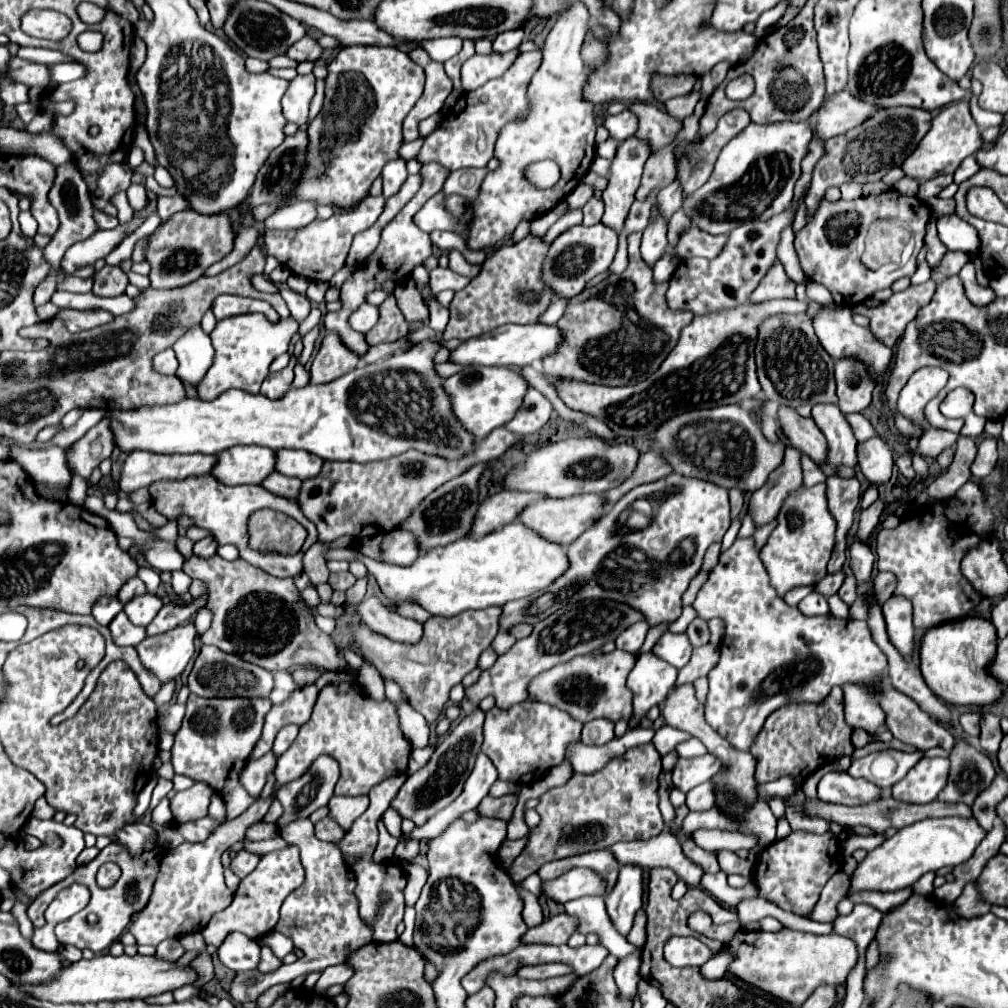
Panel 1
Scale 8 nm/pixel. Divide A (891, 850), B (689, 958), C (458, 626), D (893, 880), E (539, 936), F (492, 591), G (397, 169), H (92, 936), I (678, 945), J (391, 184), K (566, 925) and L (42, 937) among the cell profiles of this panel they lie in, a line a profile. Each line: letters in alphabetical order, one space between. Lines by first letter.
A D
B I
C
E K
F
G J
H
L

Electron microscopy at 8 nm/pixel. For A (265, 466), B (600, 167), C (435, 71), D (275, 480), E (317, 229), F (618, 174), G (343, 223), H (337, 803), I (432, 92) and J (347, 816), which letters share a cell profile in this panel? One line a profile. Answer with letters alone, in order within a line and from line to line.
A
B
C I
D
E G
F
H J

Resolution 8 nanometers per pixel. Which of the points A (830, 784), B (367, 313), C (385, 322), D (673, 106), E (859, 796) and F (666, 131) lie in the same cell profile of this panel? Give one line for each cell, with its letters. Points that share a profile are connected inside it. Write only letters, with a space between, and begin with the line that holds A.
A E
B
C
D
F

